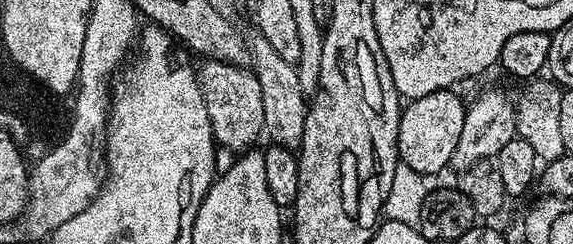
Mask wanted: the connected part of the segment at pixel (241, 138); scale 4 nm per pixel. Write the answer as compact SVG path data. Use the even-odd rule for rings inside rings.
M210 59L199 67L201 92L207 105L207 117L213 126L214 140L222 148L232 153L244 153L254 146L257 138L262 138L265 122L263 121L263 95L259 93L259 81L252 70L237 67L233 63L224 63Z

